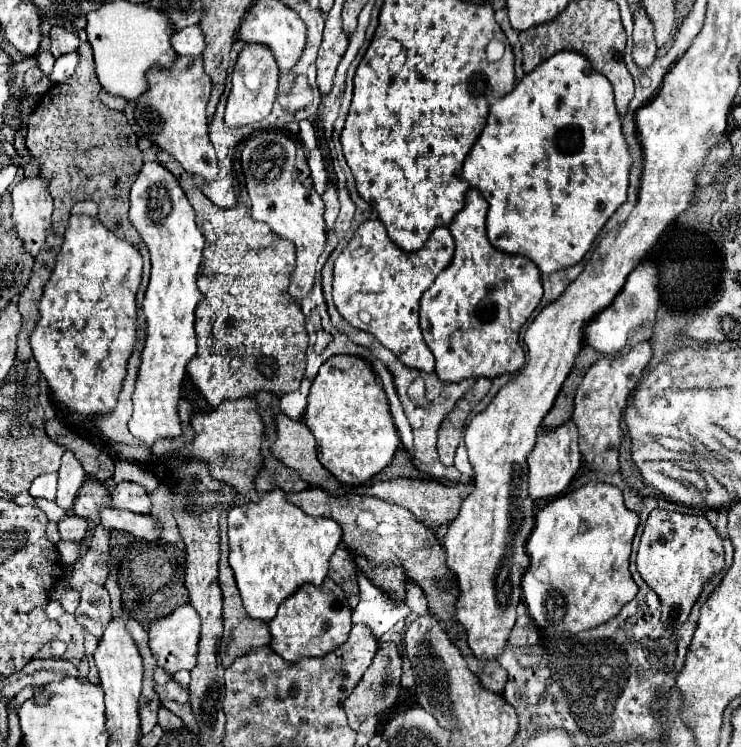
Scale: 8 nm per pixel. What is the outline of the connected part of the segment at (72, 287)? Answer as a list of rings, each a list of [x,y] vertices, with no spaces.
[[[71,215],[65,229],[65,241],[55,259],[55,269],[39,301],[41,317],[29,339],[33,357],[55,395],[55,401],[67,405],[71,411],[81,415],[109,413],[117,403],[127,371],[127,359],[137,339],[135,295],[141,283],[141,267],[141,253],[127,241],[115,237],[97,217]]]

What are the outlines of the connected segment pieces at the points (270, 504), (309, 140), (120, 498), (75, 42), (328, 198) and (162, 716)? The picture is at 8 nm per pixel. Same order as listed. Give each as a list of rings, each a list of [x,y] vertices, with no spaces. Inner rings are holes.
[[[281,489],[261,493],[259,501],[249,501],[245,505],[233,507],[229,511],[229,565],[235,573],[235,583],[241,593],[243,605],[253,619],[271,621],[281,605],[299,585],[313,583],[319,587],[329,571],[329,557],[341,543],[341,529],[333,519],[309,517],[297,505],[291,505]]]
[[[301,121],[299,123],[299,127],[301,127],[301,131],[299,131],[299,139],[303,141],[303,145],[307,147],[307,149],[313,149],[315,147],[315,129],[313,129],[313,125],[311,125],[311,121]]]
[[[119,483],[113,491],[111,491],[111,497],[109,497],[111,505],[117,507],[117,509],[127,509],[127,511],[133,511],[133,513],[149,513],[151,509],[151,501],[147,497],[147,491],[141,487],[141,485],[135,485],[135,483]]]
[[[53,27],[49,37],[51,37],[51,53],[55,57],[61,57],[61,55],[65,55],[69,51],[75,51],[81,45],[79,37],[75,33],[71,33],[71,31],[65,31],[63,27]]]
[[[327,183],[327,189],[323,193],[323,203],[325,203],[325,223],[327,223],[327,229],[331,229],[335,219],[337,219],[337,213],[339,213],[337,189],[333,183]]]
[[[159,709],[159,725],[165,729],[165,731],[171,731],[171,729],[179,729],[179,727],[183,727],[183,721],[177,717],[177,715],[173,715],[169,709]]]

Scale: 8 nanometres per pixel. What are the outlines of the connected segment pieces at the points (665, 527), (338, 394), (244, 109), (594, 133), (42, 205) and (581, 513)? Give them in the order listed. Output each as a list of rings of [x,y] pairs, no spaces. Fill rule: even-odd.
[[[657,509],[647,517],[637,551],[637,569],[643,581],[661,599],[661,621],[665,627],[677,627],[687,619],[703,583],[719,573],[723,565],[723,537],[705,515],[685,515]]]
[[[335,355],[327,359],[313,379],[307,401],[303,421],[317,439],[317,457],[343,485],[363,485],[391,463],[401,441],[387,395],[375,371],[361,357]]]
[[[247,43],[243,51],[237,57],[235,69],[233,69],[233,87],[227,99],[227,109],[225,109],[225,125],[227,127],[243,127],[243,125],[253,125],[261,119],[265,119],[271,113],[271,105],[277,95],[277,63],[275,57],[271,55],[271,49],[265,45],[253,45]]]
[[[559,51],[557,55],[545,59],[543,63],[539,63],[531,73],[527,73],[517,85],[515,89],[493,101],[489,107],[489,115],[487,115],[487,127],[485,131],[479,135],[479,139],[475,141],[471,153],[467,155],[465,163],[463,163],[463,177],[467,179],[467,183],[481,191],[481,195],[485,197],[485,201],[489,203],[489,213],[487,213],[487,237],[491,241],[491,245],[497,251],[509,253],[509,255],[523,255],[529,257],[543,275],[561,271],[565,267],[571,267],[575,263],[579,263],[585,253],[589,251],[593,239],[597,237],[597,233],[603,229],[603,225],[607,223],[607,219],[617,211],[619,205],[625,203],[627,199],[627,183],[629,183],[629,167],[631,167],[631,157],[627,151],[627,143],[625,137],[621,133],[621,119],[619,113],[615,109],[615,101],[613,101],[613,89],[611,83],[597,71],[591,69],[591,63],[573,51]]]
[[[35,175],[19,181],[13,191],[13,223],[25,249],[35,257],[45,243],[45,233],[51,225],[53,199],[49,195],[49,177]]]
[[[587,483],[571,493],[549,501],[535,517],[535,527],[527,539],[527,553],[531,565],[523,575],[523,599],[531,619],[547,633],[569,631],[579,633],[593,629],[615,617],[625,603],[637,595],[637,585],[629,573],[631,543],[639,517],[623,503],[621,489],[609,483]]]

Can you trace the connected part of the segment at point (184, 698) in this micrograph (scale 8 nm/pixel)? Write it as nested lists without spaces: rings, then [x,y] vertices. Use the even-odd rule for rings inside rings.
[[[169,681],[169,683],[165,683],[165,685],[153,685],[153,689],[157,691],[157,695],[159,695],[159,699],[161,701],[165,701],[165,699],[171,699],[171,701],[175,701],[175,703],[179,703],[179,705],[187,705],[189,703],[189,691],[187,691],[187,687],[183,687],[183,685],[179,685],[177,681]]]

